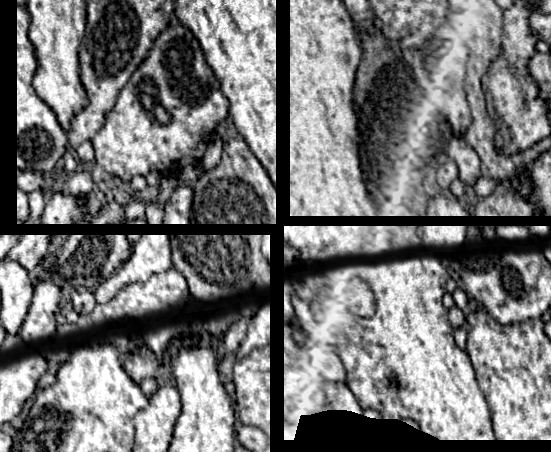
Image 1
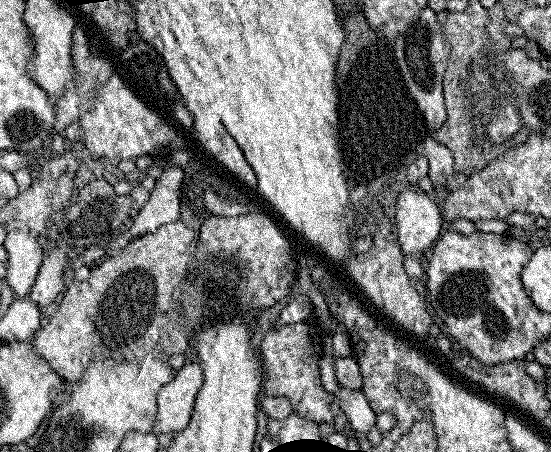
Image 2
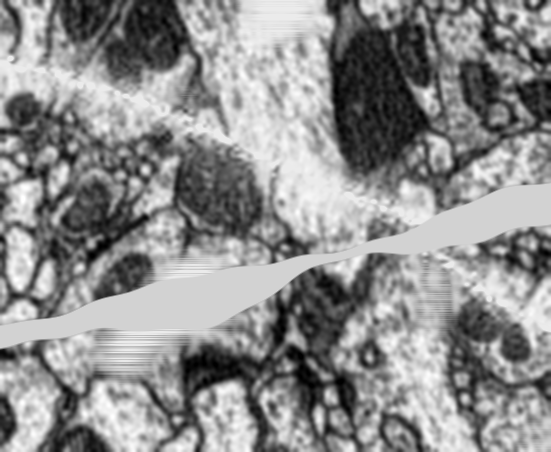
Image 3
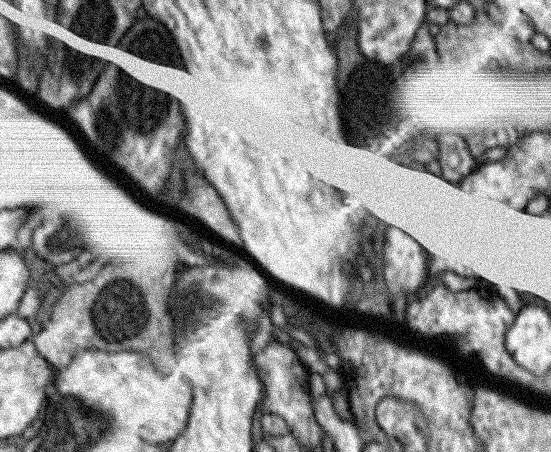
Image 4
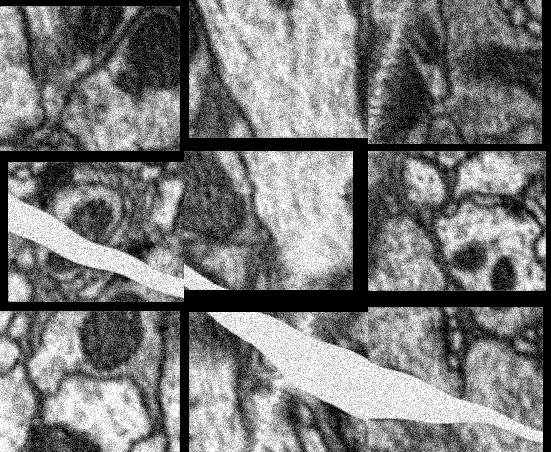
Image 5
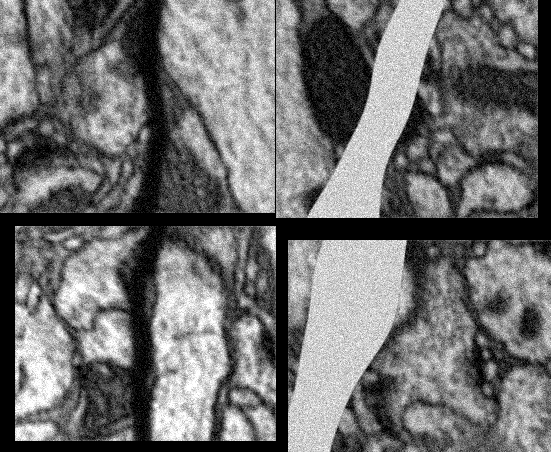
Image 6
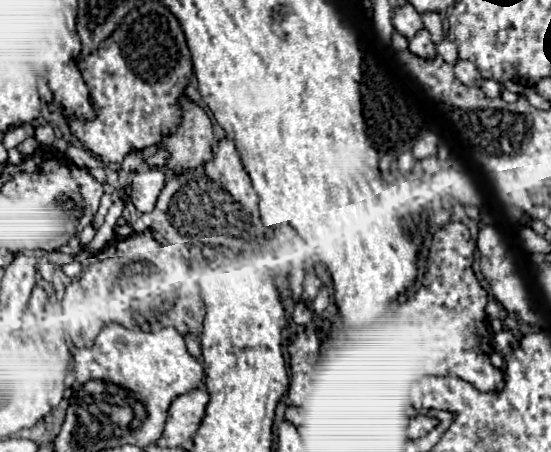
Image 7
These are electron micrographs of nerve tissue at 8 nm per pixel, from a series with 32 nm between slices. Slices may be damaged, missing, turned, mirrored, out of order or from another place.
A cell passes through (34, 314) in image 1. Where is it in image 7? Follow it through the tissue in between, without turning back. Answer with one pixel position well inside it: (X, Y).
(37, 303)

